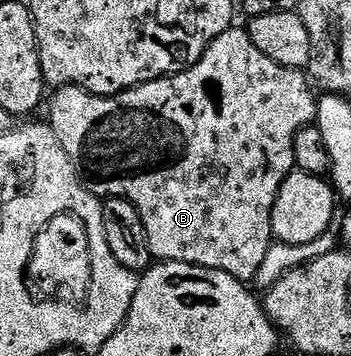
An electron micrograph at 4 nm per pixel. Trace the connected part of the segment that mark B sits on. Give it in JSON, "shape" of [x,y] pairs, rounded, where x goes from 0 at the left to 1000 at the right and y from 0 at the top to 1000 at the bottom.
{"shape":[[[664,73],[647,79],[621,107],[604,112],[604,126],[581,146],[581,160],[556,180],[547,191],[536,191],[524,202],[510,202],[504,213],[470,213],[462,225],[430,225],[422,236],[396,236],[390,247],[362,247],[356,258],[339,258],[333,270],[271,270],[231,247],[162,247],[145,261],[142,289],[134,295],[137,326],[131,326],[134,346],[145,348],[154,376],[165,388],[165,399],[177,410],[177,421],[188,421],[188,433],[199,433],[199,455],[214,461],[217,480],[228,486],[231,497],[256,520],[265,539],[288,556],[313,551],[342,551],[350,562],[368,567],[399,593],[405,624],[416,635],[416,669],[422,688],[433,705],[436,722],[456,736],[487,736],[493,742],[570,742],[578,753],[607,753],[610,758],[632,758],[644,770],[655,770],[670,787],[689,787],[698,792],[718,792],[718,784],[741,764],[741,750],[752,742],[752,728],[764,719],[764,705],[781,688],[781,666],[775,657],[775,593],[781,590],[781,567],[792,556],[792,534],[803,522],[803,511],[823,494],[843,472],[838,455],[838,388],[849,376],[849,365],[869,360],[875,348],[892,346],[900,337],[900,298],[906,289],[903,261],[889,261],[892,239],[883,233],[880,216],[863,199],[840,191],[818,191],[792,174],[781,174],[746,152],[746,140],[735,140],[735,129],[724,129],[724,118],[704,96],[692,76]]]}

